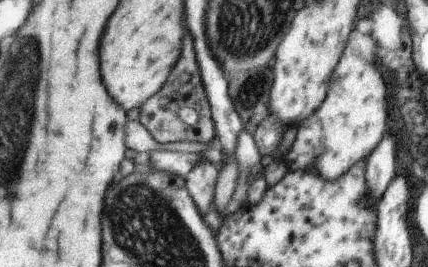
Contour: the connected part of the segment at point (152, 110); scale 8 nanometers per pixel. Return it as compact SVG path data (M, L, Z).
M185 33L185 51L181 51L179 62L173 67L164 88L140 107L139 122L160 144L168 142L208 143L215 135L215 121L212 120L211 103L208 100L203 77L193 51L193 39Z

